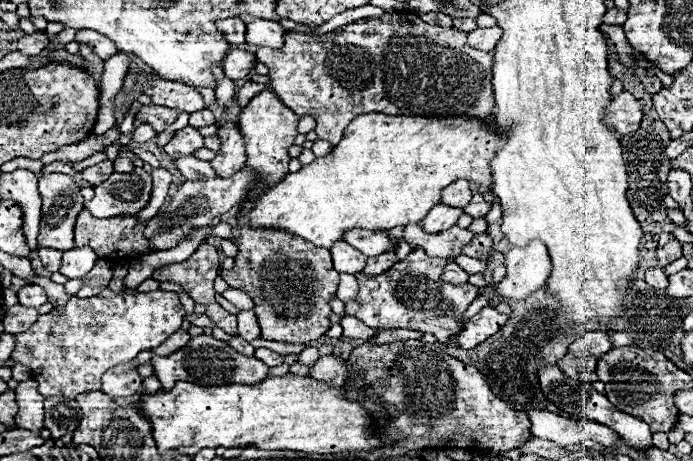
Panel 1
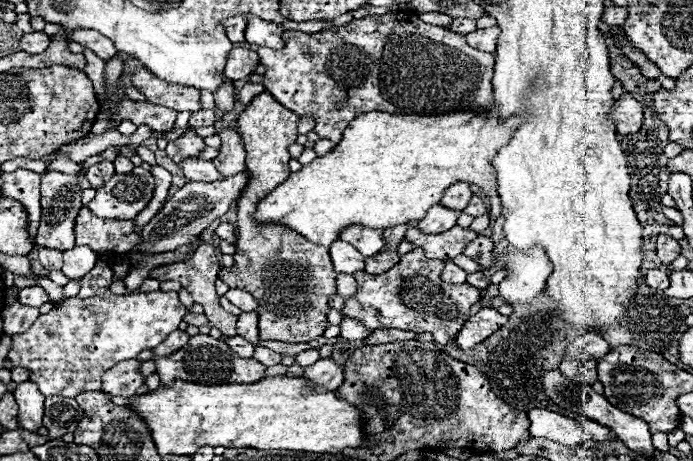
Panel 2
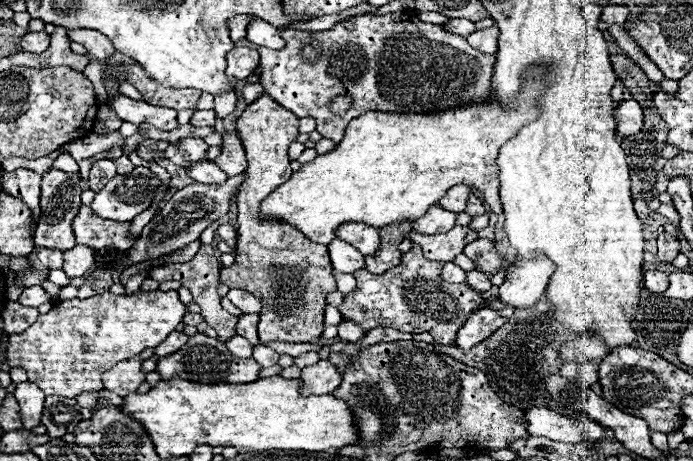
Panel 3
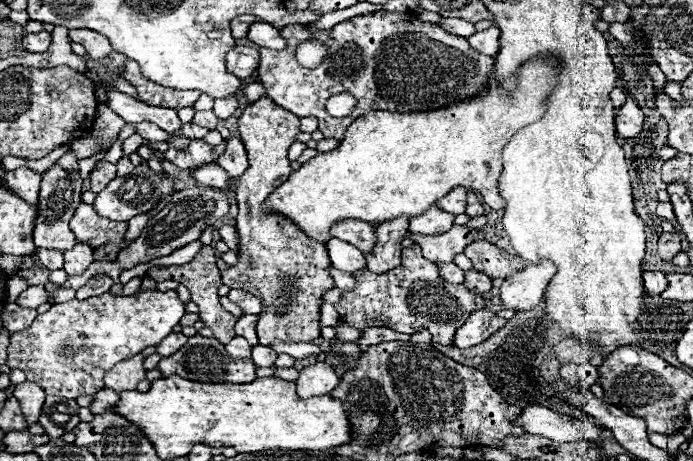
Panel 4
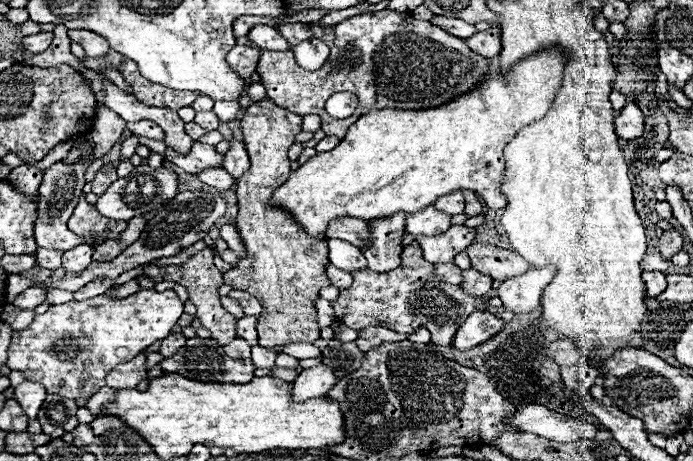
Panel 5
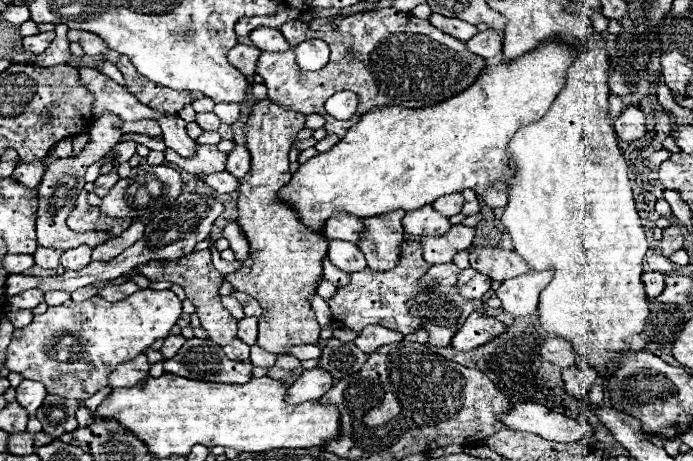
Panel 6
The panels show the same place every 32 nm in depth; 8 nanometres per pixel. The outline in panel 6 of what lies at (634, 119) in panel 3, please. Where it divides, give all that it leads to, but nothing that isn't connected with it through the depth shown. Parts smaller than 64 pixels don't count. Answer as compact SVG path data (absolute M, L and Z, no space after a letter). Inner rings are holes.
M628 106L616 120L614 120L616 136L624 142L634 142L646 134L644 114L636 106Z

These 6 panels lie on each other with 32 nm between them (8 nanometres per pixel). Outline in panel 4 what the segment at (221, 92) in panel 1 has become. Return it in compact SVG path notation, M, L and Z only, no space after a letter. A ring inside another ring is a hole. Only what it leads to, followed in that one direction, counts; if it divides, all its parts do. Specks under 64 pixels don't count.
M220 98L214 104L214 112L220 120L228 120L230 116L234 116L236 110L238 110L238 100L236 98Z

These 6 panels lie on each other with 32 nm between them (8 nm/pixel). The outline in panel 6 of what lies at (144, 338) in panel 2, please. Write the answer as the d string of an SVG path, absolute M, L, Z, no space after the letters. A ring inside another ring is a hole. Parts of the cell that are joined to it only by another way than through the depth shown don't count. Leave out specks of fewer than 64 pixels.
M138 290L120 302L108 302L100 296L92 296L84 302L68 300L60 306L50 306L40 316L34 316L34 322L30 326L14 330L12 342L6 348L4 366L28 380L42 382L48 394L58 394L70 400L88 400L92 394L108 386L108 376L114 366L146 352L146 348L152 346L158 338L166 338L170 334L170 328L178 322L180 314L182 300L178 300L170 290Z

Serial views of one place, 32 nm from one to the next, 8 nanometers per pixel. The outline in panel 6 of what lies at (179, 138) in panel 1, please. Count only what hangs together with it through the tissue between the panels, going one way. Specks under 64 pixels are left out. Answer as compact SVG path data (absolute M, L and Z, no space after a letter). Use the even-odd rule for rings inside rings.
M198 146L196 156L190 160L178 158L178 154L174 154L174 150L166 150L164 162L176 164L190 174L216 174L216 172L226 170L226 154L220 152L216 146Z

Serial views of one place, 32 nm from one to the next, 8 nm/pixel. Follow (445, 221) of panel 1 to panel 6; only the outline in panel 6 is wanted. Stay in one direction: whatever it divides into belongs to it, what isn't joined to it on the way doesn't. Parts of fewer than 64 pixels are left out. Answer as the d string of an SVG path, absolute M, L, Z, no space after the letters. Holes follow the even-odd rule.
M430 204L412 210L404 216L404 230L412 236L444 236L450 230L446 216L438 214Z

